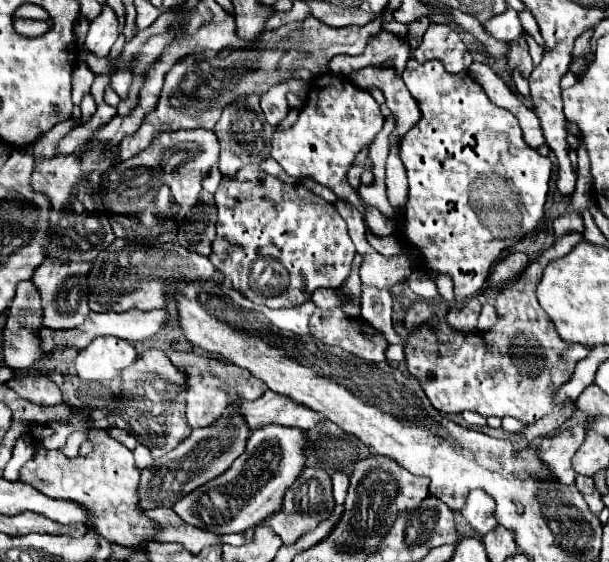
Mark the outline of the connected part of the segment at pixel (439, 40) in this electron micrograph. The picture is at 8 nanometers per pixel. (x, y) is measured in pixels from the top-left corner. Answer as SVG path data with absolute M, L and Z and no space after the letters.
M436 23L428 27L420 47L412 51L412 57L420 63L428 59L440 59L446 71L452 71L452 73L466 71L472 63L472 57L466 45L462 43L460 35L452 27L436 25Z

